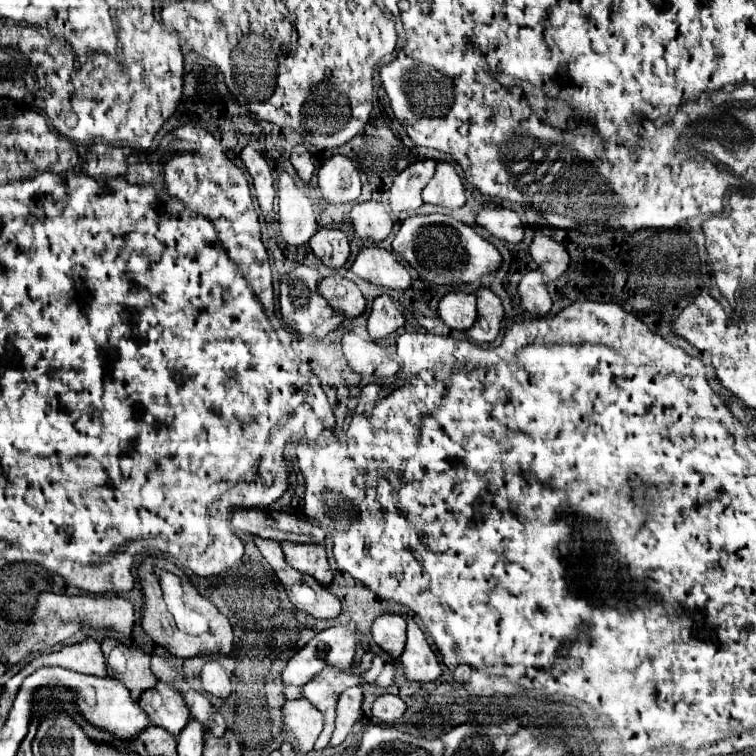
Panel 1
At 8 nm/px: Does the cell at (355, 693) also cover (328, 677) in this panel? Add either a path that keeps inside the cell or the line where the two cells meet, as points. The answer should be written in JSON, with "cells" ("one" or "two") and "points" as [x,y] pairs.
{"cells":"two","points":[[330,745],[335,728],[337,703],[341,693],[349,687],[360,686]]}

